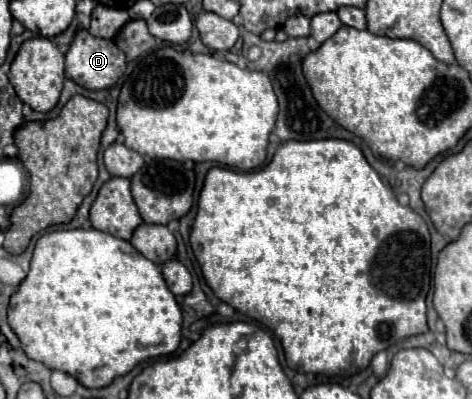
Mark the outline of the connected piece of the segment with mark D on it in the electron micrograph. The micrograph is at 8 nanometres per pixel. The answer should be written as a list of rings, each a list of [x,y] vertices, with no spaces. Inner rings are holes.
[[[80,30],[74,36],[70,50],[66,54],[66,76],[70,80],[90,90],[104,90],[104,88],[114,88],[124,70],[126,70],[126,56],[112,40],[96,38],[88,30]]]

